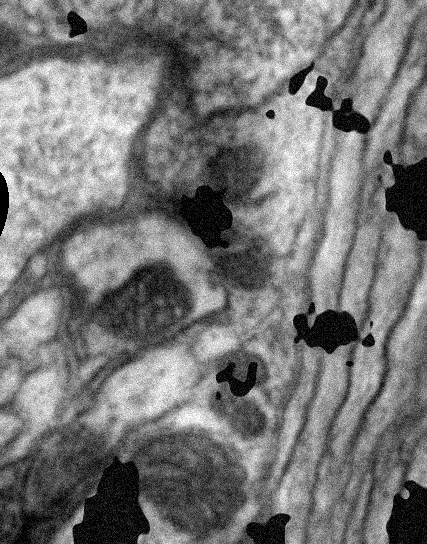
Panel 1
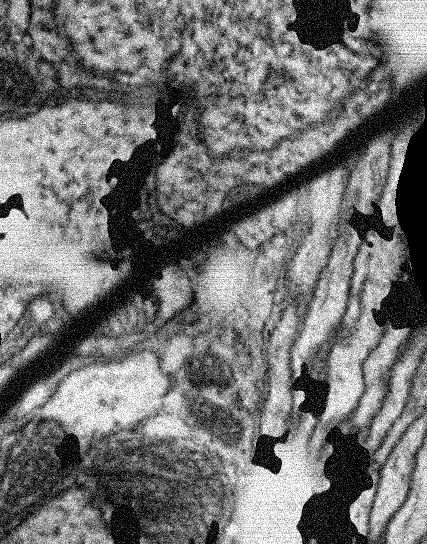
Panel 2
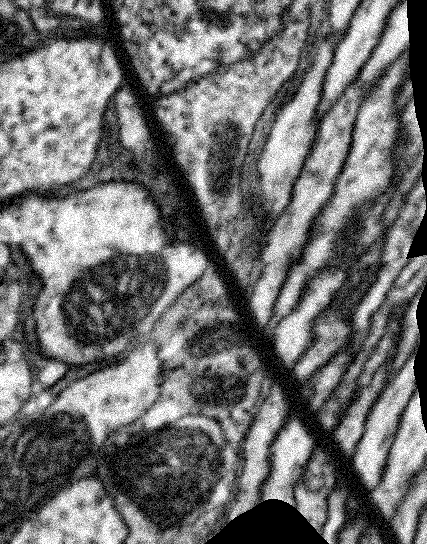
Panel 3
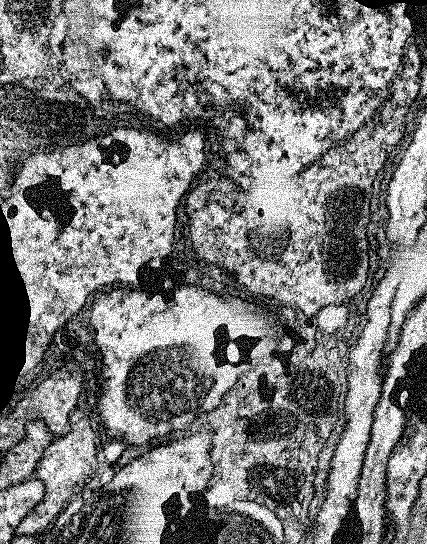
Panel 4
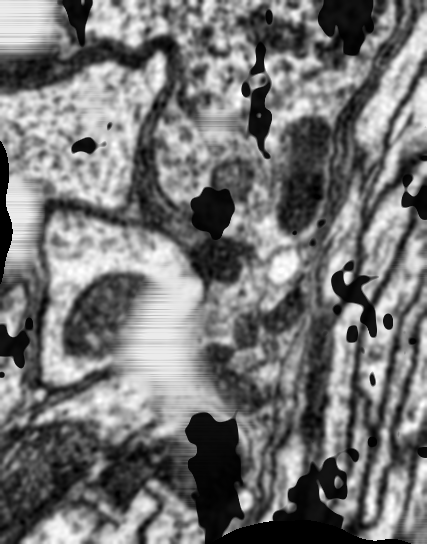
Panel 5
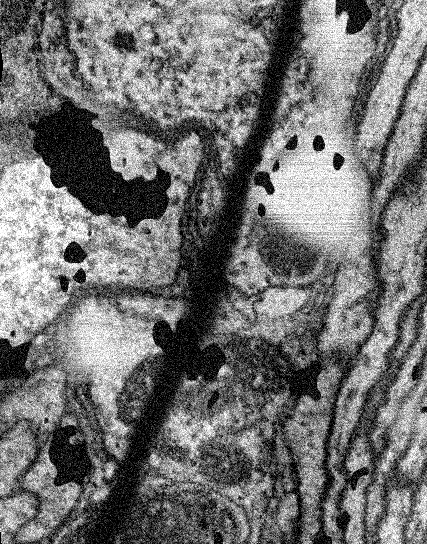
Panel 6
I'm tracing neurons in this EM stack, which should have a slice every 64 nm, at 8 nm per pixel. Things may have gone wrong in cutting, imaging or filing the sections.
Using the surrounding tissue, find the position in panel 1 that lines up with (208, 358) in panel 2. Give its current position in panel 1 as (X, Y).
(240, 355)

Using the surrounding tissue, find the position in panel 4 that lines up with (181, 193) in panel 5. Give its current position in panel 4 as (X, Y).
(213, 255)

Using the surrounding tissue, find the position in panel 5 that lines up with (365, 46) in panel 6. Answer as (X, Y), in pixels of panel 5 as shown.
(388, 20)

